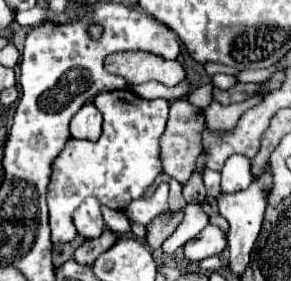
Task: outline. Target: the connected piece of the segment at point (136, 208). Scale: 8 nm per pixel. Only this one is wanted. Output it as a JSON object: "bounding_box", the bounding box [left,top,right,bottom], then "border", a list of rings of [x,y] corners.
{"bounding_box":[124,183,170,225],"border":[[[168,183],[161,184],[154,193],[152,199],[136,199],[132,201],[126,209],[124,215],[132,221],[132,223],[142,223],[142,225],[150,225],[158,215],[170,213],[168,209]]]}

